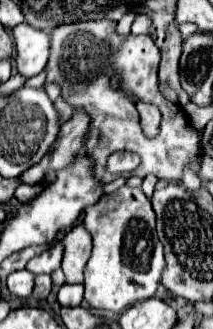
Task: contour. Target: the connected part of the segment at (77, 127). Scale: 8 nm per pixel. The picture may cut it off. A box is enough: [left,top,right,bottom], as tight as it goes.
[22,107,90,185]

